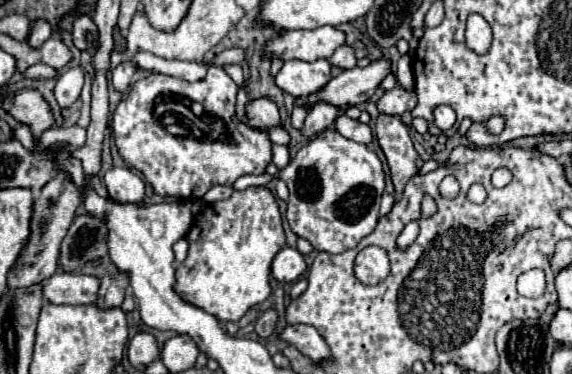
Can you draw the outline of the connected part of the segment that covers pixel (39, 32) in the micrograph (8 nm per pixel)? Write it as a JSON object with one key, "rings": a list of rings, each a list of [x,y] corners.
{"rings":[[[39,20],[39,22],[35,24],[35,28],[31,30],[29,42],[31,42],[31,46],[41,46],[47,38],[51,38],[51,34],[53,34],[53,28],[51,28],[47,22]]]}

